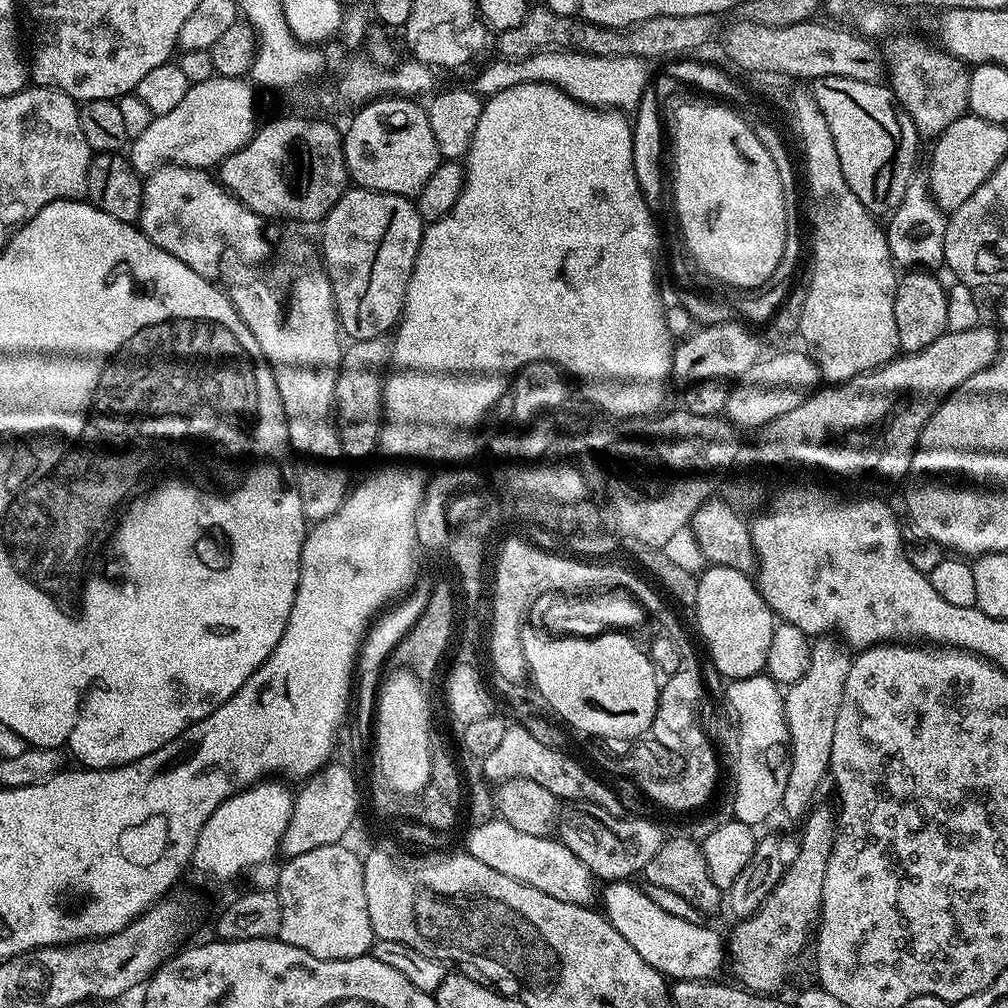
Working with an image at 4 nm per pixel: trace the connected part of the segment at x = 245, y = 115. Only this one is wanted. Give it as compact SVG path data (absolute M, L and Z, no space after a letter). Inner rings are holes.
M217 75L206 82L189 84L186 98L174 110L153 116L149 128L131 141L130 159L137 172L147 174L162 164L212 170L230 154L242 150L258 127L256 96L251 87L247 79Z

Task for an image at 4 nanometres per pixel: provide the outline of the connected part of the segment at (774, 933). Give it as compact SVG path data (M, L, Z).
M817 803L812 811L803 819L804 834L800 838L800 849L796 857L787 861L784 876L778 882L772 893L768 895L766 902L762 904L759 911L753 916L745 917L739 921L740 924L732 932L732 937L727 937L726 950L730 955L730 962L736 968L735 979L745 989L757 994L767 993L784 976L784 970L788 966L788 959L804 944L804 935L808 932L808 923L815 921L820 914L820 903L822 902L822 878L826 878L826 862L830 862L830 854L834 850L836 841L836 826L838 823L838 812L835 807L828 804Z

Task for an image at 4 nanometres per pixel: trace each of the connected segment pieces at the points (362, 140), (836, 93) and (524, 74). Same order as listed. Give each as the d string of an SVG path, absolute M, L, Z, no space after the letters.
M381 98L361 107L342 132L351 183L375 192L415 198L426 178L442 163L423 103L412 98Z
M823 76L811 81L810 88L811 98L834 136L850 190L868 212L891 213L904 200L906 186L914 179L912 151L918 141L916 127L902 119L891 87L871 80Z
M545 50L521 60L496 58L493 64L486 65L477 74L474 91L479 97L487 98L515 84L541 82L553 84L570 98L590 104L593 108L632 114L642 102L644 92L650 87L648 68L649 65L639 56L591 56L585 52Z

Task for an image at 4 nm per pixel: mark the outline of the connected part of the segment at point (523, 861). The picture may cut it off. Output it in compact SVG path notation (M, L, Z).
M499 818L492 819L485 825L473 827L469 832L467 855L478 858L482 866L490 866L490 870L498 870L498 874L506 874L506 878L514 878L526 886L534 886L534 890L542 890L542 894L550 894L550 898L558 898L558 902L570 902L583 908L597 903L598 881L596 877L586 866L586 862L582 862L582 858L578 858L578 854L574 854L574 850L567 848L559 838L552 837L551 840L551 835L548 834L542 836L522 834L522 830L514 830L510 822Z

